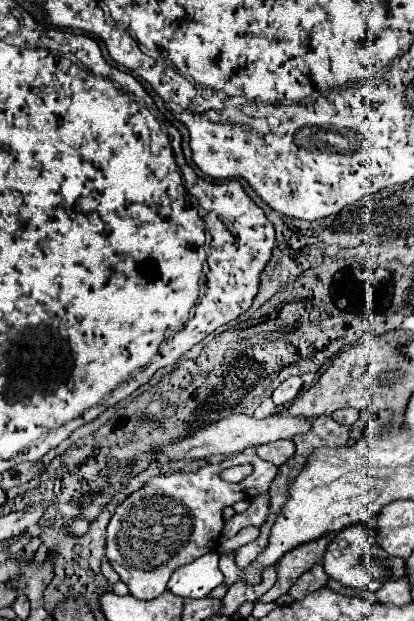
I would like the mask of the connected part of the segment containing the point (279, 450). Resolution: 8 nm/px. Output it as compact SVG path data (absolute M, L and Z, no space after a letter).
M277 440L271 444L257 446L257 456L273 462L275 466L283 466L295 454L295 444L291 440Z

